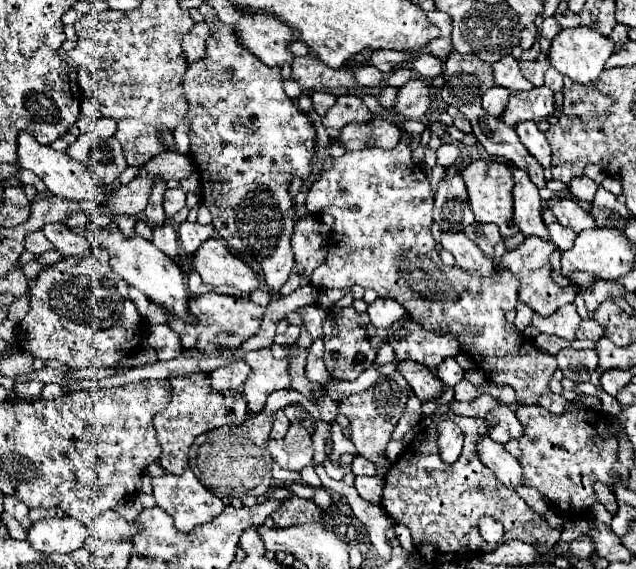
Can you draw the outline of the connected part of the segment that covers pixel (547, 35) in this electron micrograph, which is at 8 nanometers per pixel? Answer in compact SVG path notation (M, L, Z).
M554 16L544 18L544 24L542 24L542 36L540 36L540 46L542 46L542 52L544 52L544 54L548 52L548 48L550 48L550 44L552 44L554 36L556 36L560 30L562 30L562 26L558 24L558 20L556 20Z

